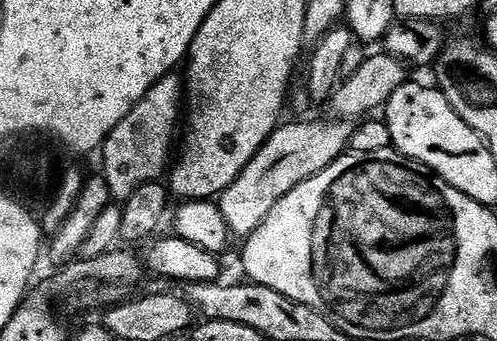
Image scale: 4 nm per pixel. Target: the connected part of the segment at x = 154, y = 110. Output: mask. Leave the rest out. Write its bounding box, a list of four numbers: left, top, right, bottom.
[102,72,182,204]

